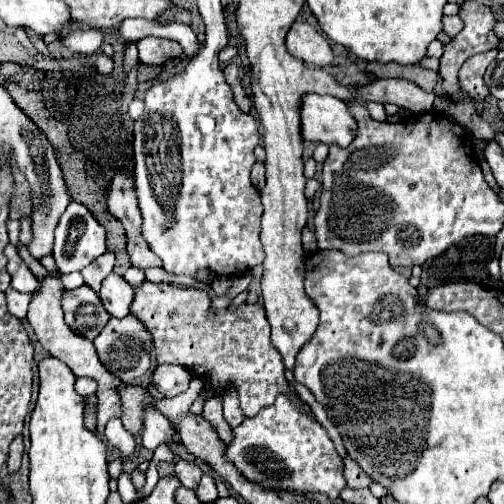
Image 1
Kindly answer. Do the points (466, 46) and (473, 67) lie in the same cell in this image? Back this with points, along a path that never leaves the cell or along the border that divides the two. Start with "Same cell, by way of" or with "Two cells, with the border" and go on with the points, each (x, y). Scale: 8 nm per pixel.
Two cells, with the border (462, 92), (458, 80), (462, 64), (476, 54), (497, 48)

